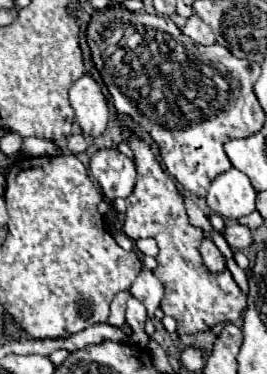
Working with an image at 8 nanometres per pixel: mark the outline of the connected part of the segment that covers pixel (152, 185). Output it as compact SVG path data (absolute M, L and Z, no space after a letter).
M121 126L121 130L123 134L127 134L129 148L135 154L135 164L137 164L137 182L131 196L127 196L125 200L127 218L123 228L131 240L153 238L159 246L159 254L157 254L159 266L153 272L165 286L165 298L161 302L161 310L177 318L179 334L205 332L215 324L241 318L241 314L247 308L247 298L235 284L229 270L213 274L203 264L199 254L199 242L203 240L203 230L189 224L189 216L185 212L183 198L175 182L171 180L169 174L165 174L151 146L141 136L133 134L133 130L127 126Z

